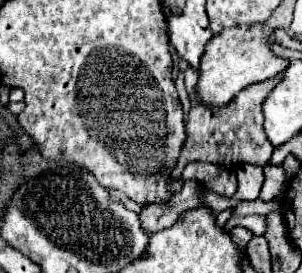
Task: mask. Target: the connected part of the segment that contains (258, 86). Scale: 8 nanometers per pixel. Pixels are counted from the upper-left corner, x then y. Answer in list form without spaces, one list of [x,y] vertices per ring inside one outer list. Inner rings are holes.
[[[282,73],[276,77],[270,77],[262,83],[254,83],[246,87],[246,91],[240,91],[226,107],[202,107],[200,103],[194,105],[186,119],[186,145],[180,153],[178,165],[174,167],[174,177],[180,177],[184,167],[194,161],[210,161],[214,165],[222,165],[226,169],[234,169],[244,163],[252,165],[266,165],[272,157],[272,143],[266,139],[264,127],[262,127],[262,103],[270,95],[270,91],[282,81]]]

